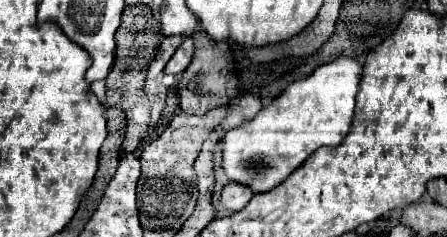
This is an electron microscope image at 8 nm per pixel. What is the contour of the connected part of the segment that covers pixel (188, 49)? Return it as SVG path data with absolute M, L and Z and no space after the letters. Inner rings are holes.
M186 36L182 40L182 44L178 46L178 50L174 52L174 56L170 58L170 62L166 64L164 74L174 74L174 76L182 74L188 68L190 60L192 60L192 54L194 54L194 44L192 44L192 38Z

